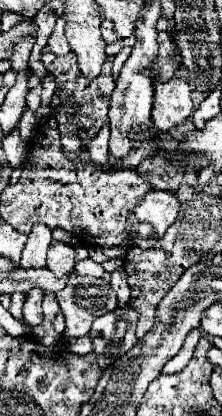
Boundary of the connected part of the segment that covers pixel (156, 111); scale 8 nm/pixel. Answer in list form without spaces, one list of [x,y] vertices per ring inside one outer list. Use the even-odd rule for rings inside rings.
[[[182,79],[154,81],[152,121],[160,131],[168,131],[192,115],[190,85]]]

